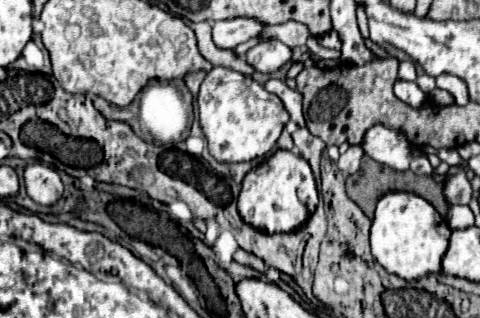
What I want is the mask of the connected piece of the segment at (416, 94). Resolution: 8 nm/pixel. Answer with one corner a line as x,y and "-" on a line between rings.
398,78
394,84
394,92
400,100
404,100
406,104
410,104
414,108
418,108
426,102
426,94
420,90
420,86
416,82
408,82
408,80

